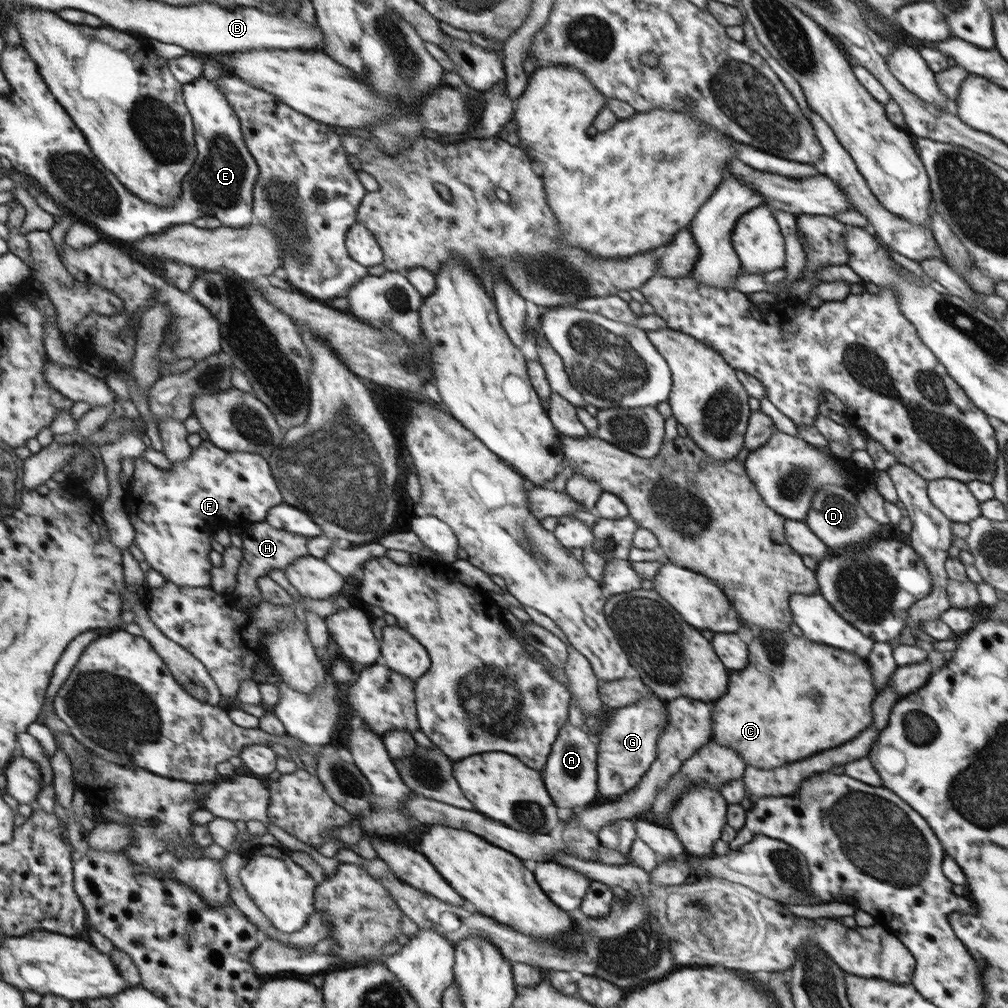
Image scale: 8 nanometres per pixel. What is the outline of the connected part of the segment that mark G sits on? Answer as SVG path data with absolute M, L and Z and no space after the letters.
M652 694L648 700L640 700L636 704L628 704L622 708L616 708L608 720L606 726L602 726L598 734L598 788L602 798L616 801L626 792L633 790L645 777L660 754L658 737L662 729L668 725L668 706L666 701Z

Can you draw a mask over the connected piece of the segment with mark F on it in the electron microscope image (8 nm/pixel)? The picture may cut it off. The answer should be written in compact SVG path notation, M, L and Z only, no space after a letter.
M210 438L204 441L202 446L195 448L194 454L192 454L190 460L186 460L186 462L176 462L170 469L166 470L159 468L144 458L136 459L134 464L135 473L133 482L126 492L126 506L131 516L131 522L134 524L137 531L136 546L142 550L146 557L146 561L152 569L160 572L167 581L172 581L182 586L192 586L194 588L212 587L213 571L215 570L211 558L211 553L215 549L214 540L212 540L212 538L214 538L218 532L222 529L234 529L237 525L247 526L249 524L266 521L274 508L285 504L285 494L281 489L281 481L274 474L273 466L269 459L266 460L264 456L254 454L254 452L228 452L220 448L217 444L214 444Z

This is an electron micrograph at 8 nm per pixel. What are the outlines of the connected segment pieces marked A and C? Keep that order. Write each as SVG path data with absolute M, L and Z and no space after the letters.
M566 723L549 754L546 768L542 769L546 776L550 796L554 803L566 812L576 806L584 806L596 798L596 744L590 742L588 732L582 727Z
M760 630L750 640L749 660L750 668L734 672L730 692L726 692L726 696L722 696L714 706L710 734L710 741L742 752L742 756L750 760L749 765L770 769L786 762L796 762L812 756L814 752L846 744L872 724L876 688L870 664L860 656L810 642L804 636L792 636L790 632Z

